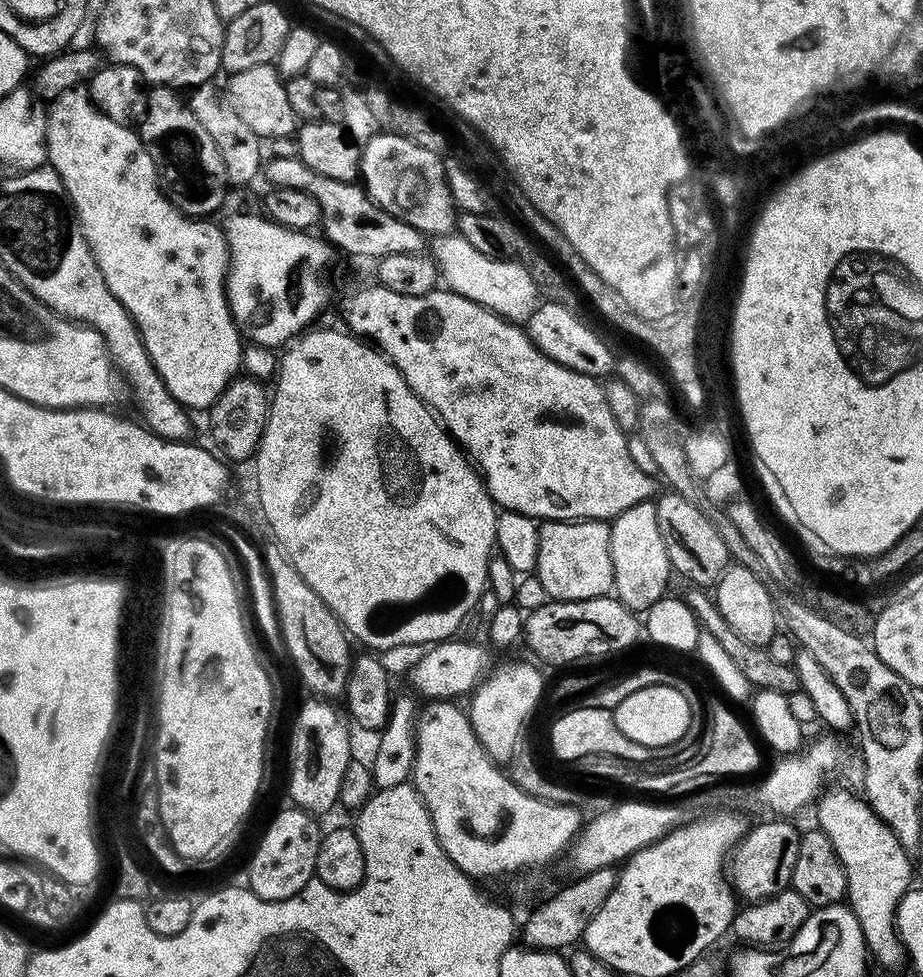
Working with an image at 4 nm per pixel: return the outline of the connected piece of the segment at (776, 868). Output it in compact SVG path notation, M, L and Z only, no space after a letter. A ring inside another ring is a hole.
M772 818L770 822L753 825L732 849L728 859L728 877L739 899L747 903L761 902L791 883L802 834L786 820L789 819Z

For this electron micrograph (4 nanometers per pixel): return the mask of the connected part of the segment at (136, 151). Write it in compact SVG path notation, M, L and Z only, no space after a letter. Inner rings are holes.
M87 91L84 92L55 101L56 109L53 112L51 109L48 116L47 163L59 174L60 181L68 191L68 197L72 199L72 205L76 207L76 215L80 217L80 225L84 227L84 233L90 242L90 250L98 262L98 270L102 270L102 278L106 278L106 286L110 286L110 294L114 294L114 298L118 298L118 302L122 302L122 306L136 323L136 329L140 332L142 342L146 346L146 354L150 354L150 362L154 362L154 370L162 378L166 390L170 390L173 398L186 410L193 410L192 408L208 410L218 396L226 390L228 384L241 375L240 359L244 353L240 329L237 328L228 305L228 289L226 287L229 261L228 240L224 236L223 227L219 223L211 224L213 221L208 218L185 216L166 195L156 171L156 163L152 161L152 156L144 148L144 143L140 140L139 135L133 129L131 132L128 129L131 127L127 123L107 116L103 108L97 105L95 99ZM116 160L120 160L120 164L132 164L132 168L136 168L136 176L132 176L132 200L112 200L112 196L124 196L124 188L128 188L128 184L120 184L120 176L116 176L116 172L120 172L120 164L116 164Z

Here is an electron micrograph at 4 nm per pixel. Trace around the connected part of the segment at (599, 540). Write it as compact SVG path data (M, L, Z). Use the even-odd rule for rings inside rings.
M545 520L539 525L536 542L538 554L534 575L541 580L553 601L589 600L607 597L613 591L612 559L610 558L610 527L602 520Z

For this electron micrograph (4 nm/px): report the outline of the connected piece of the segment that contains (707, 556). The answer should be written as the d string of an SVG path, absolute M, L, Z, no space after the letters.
M671 490L665 492L665 496L655 497L654 503L658 534L662 534L662 543L666 546L666 554L672 563L673 573L677 577L685 576L692 586L715 585L720 573L730 564L727 542L720 537L719 530L715 528L716 524L694 509L681 494Z

